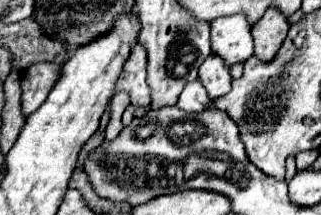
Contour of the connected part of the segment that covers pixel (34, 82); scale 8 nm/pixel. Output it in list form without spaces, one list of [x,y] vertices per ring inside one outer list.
[[[50,61],[34,63],[24,71],[22,81],[20,81],[22,83],[22,115],[24,117],[34,113],[44,103],[46,95],[50,93],[52,85],[58,79],[58,71],[60,71],[60,65],[50,63]]]

